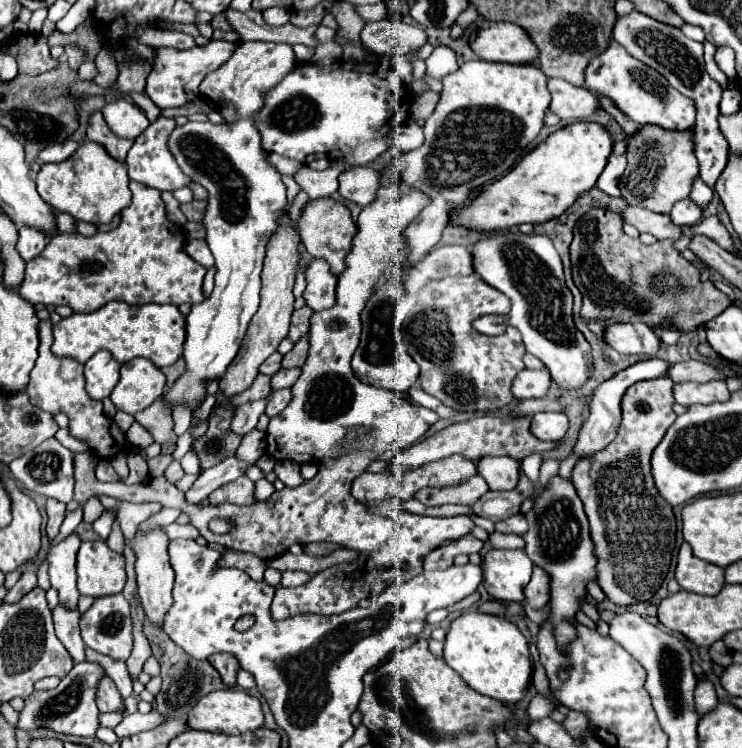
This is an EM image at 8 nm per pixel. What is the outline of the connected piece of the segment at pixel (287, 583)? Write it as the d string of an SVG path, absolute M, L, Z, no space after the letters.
M286 571L282 573L282 587L300 587L304 583L310 581L310 575L308 573L302 573L302 571Z

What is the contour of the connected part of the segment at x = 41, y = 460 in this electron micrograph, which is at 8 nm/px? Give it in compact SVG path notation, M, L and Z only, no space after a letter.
M54 437L40 443L36 449L26 451L24 455L16 457L10 465L12 475L30 491L40 493L44 497L52 497L56 501L72 501L74 495L74 463L72 463L72 451L60 445Z

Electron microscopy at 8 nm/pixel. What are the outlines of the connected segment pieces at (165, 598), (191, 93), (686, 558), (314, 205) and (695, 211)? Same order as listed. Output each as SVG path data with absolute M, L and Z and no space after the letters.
M154 529L144 535L136 535L132 541L132 547L136 551L136 577L138 577L138 595L144 607L146 617L152 621L154 627L164 625L164 617L168 609L172 607L172 585L174 585L174 571L168 565L168 537L162 529Z
M212 39L208 45L204 47L192 47L192 49L172 49L172 47L156 47L156 55L154 55L154 65L152 71L146 79L146 93L150 95L150 99L160 107L182 107L184 103L194 101L200 91L198 85L202 83L202 79L218 69L220 65L224 65L232 53L236 51L236 43L228 43L228 41L216 41Z
M682 543L676 565L676 579L684 591L716 595L724 587L724 569L714 563L706 563L692 553L688 543Z
M330 197L324 199L310 199L300 213L298 219L298 233L302 239L302 245L310 257L322 257L328 261L330 271L338 275L344 271L344 257L352 247L352 235L356 233L356 225L350 217L350 211L346 209L344 203L334 201Z
M690 199L678 201L672 211L668 213L672 223L678 227L686 227L686 225L696 225L702 219L702 211L698 205L694 205Z

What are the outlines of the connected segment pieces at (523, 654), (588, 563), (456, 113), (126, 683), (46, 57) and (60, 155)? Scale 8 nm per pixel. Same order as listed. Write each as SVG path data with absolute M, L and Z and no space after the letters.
M478 611L462 613L452 621L444 641L444 661L456 669L474 691L502 703L520 701L532 677L532 657L520 629L504 617Z
M558 475L544 491L538 493L532 511L526 515L530 525L528 535L524 535L526 553L534 565L544 567L544 571L548 571L548 575L552 577L552 599L548 619L552 619L556 641L566 643L574 635L572 619L576 611L580 611L580 597L586 595L586 583L590 579L596 579L596 555L594 543L588 535L588 519L572 483L564 481Z
M468 61L458 71L446 75L442 85L442 97L424 123L424 145L394 161L402 179L430 199L430 205L406 227L404 235L410 245L408 263L426 255L440 241L454 207L466 205L474 191L498 181L522 159L526 147L544 127L544 115L550 105L546 75L538 65L516 67L508 63Z
M86 649L86 659L96 659L96 663L100 663L106 669L106 675L116 683L116 687L124 699L132 695L132 681L130 681L130 675L128 675L124 661L108 659L108 657L92 651L92 649Z
M12 33L6 39L6 51L16 59L18 73L40 75L58 67L58 59L50 55L48 37L38 33Z
M64 141L64 143L56 143L56 145L50 145L46 149L42 149L38 153L38 161L40 163L52 163L52 161L64 161L68 159L74 151L78 149L78 143L76 141Z

